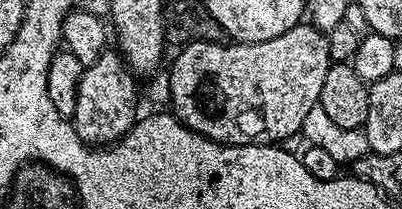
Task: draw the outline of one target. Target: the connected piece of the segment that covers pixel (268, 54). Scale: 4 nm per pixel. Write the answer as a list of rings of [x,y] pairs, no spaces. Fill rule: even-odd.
[[[296,25],[290,31],[283,33],[283,37],[271,37],[271,41],[259,41],[258,43],[238,43],[236,41],[210,41],[208,39],[196,39],[192,43],[185,44],[176,52],[173,59],[173,68],[169,71],[169,99],[173,102],[172,114],[177,120],[195,135],[202,135],[205,139],[212,139],[215,143],[226,145],[244,145],[255,143],[258,145],[277,145],[281,139],[289,139],[293,134],[297,135],[301,130],[307,113],[321,102],[321,90],[323,89],[323,77],[327,77],[327,69],[331,66],[329,50],[325,35],[312,25]]]

